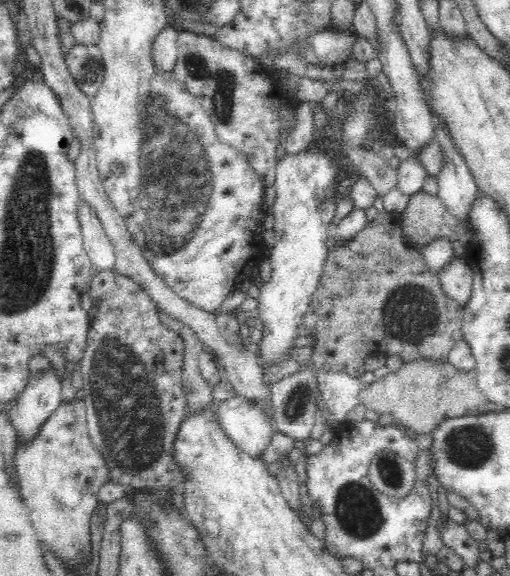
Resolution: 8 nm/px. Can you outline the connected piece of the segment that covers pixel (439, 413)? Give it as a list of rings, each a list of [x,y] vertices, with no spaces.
[[[422,358],[404,362],[397,373],[376,379],[359,392],[359,404],[380,415],[392,415],[395,424],[410,435],[431,434],[447,418],[482,414],[486,412],[488,402],[478,388],[475,370],[462,372],[449,362],[436,364]]]

